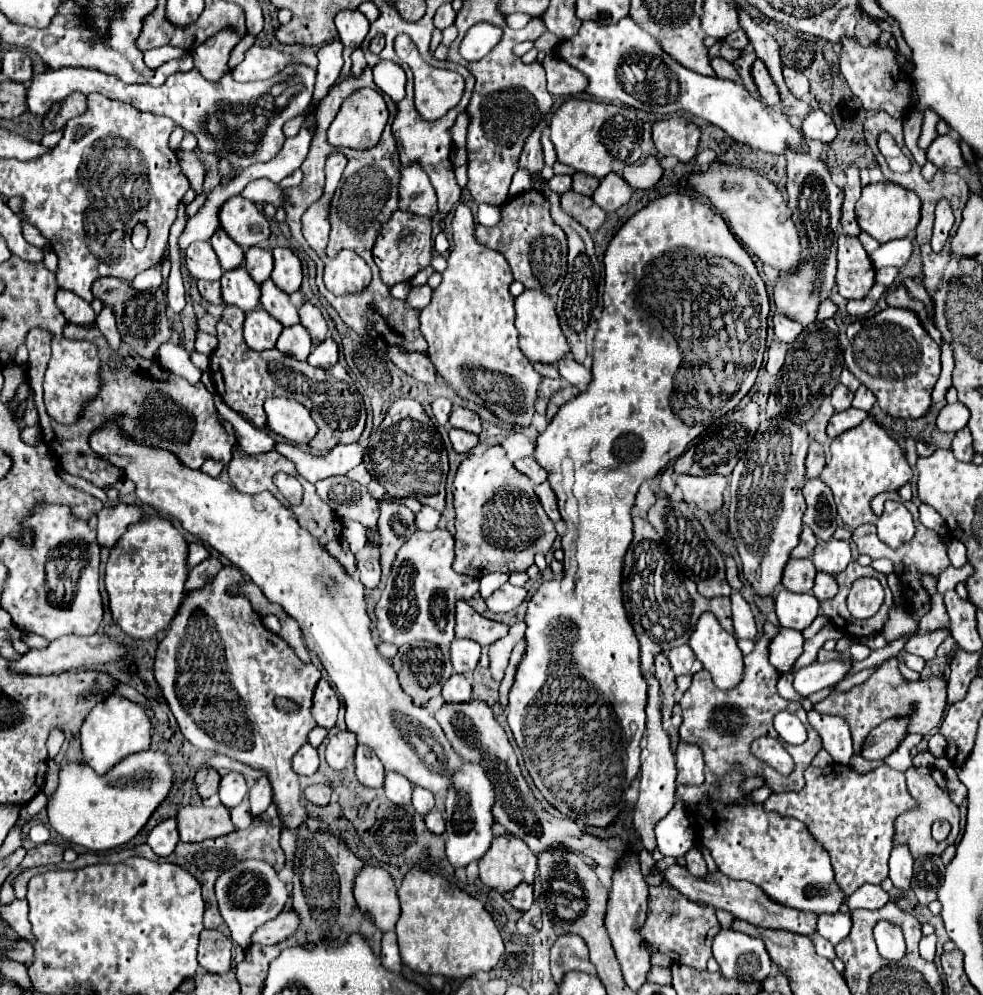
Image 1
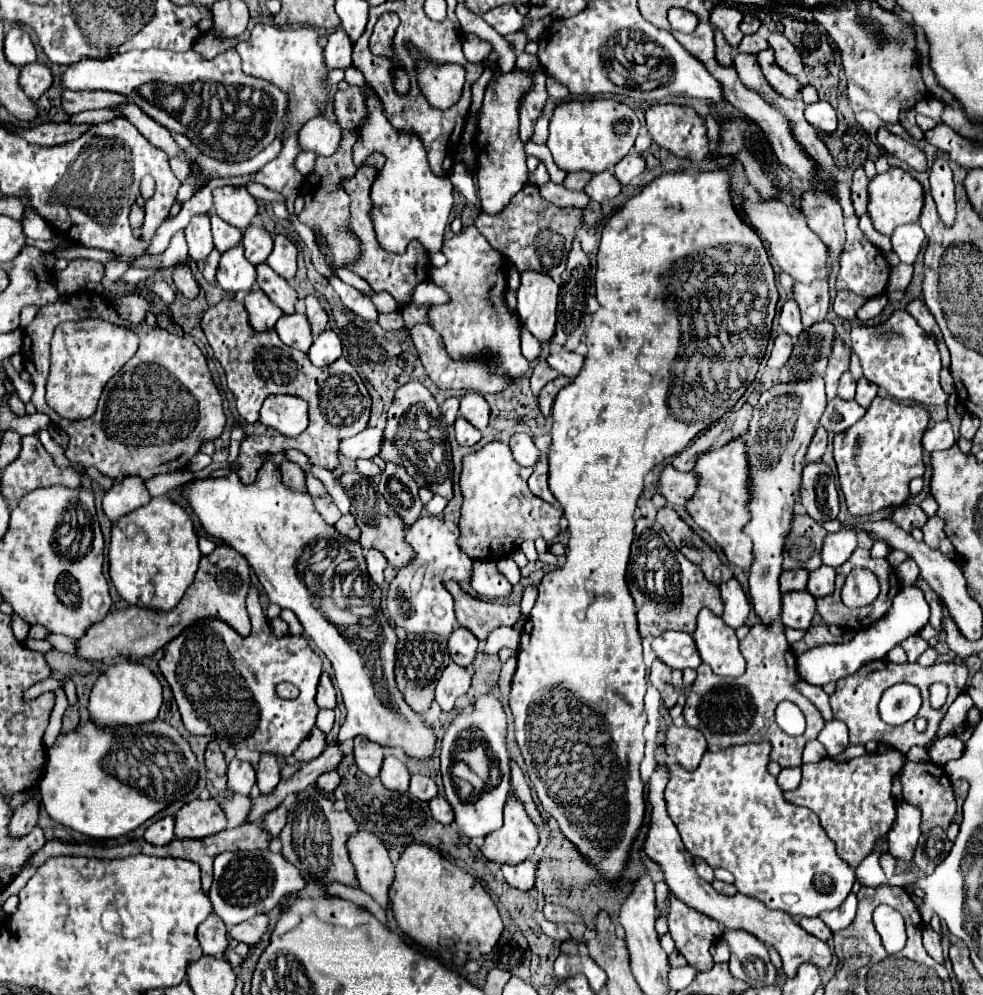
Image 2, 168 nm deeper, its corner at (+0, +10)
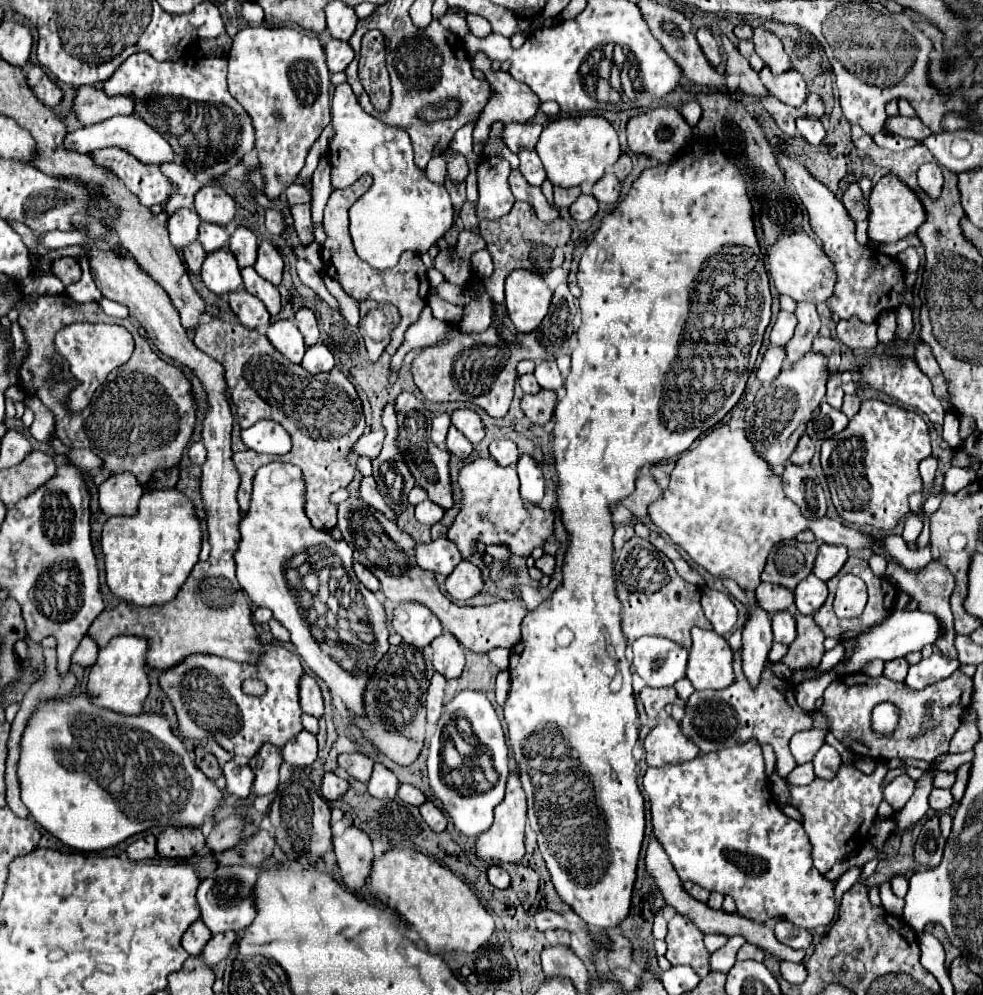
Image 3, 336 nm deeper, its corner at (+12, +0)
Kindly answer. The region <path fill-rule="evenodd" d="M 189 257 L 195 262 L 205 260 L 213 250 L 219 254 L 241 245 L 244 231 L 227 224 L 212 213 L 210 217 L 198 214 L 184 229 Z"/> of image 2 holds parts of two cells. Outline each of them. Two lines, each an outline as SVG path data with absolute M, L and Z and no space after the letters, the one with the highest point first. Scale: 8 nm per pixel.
M214 213L210 216L210 224L212 227L214 250L217 250L219 254L241 245L244 231L231 226L231 224L227 224Z
M198 214L184 229L189 257L195 262L205 260L214 250L210 217Z

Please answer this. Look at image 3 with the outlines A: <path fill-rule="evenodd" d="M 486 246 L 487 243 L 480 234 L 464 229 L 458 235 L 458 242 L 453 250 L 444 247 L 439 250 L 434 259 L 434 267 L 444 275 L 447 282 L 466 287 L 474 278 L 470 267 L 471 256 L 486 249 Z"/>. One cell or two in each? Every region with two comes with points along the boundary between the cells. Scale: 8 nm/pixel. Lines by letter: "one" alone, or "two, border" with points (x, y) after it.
A: one

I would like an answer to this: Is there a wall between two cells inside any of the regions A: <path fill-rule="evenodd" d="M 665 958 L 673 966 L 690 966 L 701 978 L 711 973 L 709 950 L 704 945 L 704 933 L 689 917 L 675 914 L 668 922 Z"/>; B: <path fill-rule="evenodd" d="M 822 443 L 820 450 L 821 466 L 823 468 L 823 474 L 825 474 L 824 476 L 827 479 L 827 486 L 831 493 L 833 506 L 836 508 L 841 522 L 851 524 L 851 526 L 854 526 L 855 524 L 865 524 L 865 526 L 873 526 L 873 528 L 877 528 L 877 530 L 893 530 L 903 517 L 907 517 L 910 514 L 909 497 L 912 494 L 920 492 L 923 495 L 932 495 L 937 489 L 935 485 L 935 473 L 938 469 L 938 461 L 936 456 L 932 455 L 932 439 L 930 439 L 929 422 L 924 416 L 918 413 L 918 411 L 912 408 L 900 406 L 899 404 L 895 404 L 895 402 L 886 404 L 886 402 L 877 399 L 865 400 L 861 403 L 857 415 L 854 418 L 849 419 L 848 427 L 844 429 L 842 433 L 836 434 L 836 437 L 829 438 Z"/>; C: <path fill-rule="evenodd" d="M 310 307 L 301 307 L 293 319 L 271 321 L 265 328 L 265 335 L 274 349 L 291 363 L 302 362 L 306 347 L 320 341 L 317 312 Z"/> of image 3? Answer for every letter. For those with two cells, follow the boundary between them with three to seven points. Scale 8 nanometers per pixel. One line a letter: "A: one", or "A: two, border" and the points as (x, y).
A: one
B: two, border (931, 455), (918, 465), (918, 473), (921, 480), (920, 491)
C: two, border (293, 319), (300, 333), (305, 347)

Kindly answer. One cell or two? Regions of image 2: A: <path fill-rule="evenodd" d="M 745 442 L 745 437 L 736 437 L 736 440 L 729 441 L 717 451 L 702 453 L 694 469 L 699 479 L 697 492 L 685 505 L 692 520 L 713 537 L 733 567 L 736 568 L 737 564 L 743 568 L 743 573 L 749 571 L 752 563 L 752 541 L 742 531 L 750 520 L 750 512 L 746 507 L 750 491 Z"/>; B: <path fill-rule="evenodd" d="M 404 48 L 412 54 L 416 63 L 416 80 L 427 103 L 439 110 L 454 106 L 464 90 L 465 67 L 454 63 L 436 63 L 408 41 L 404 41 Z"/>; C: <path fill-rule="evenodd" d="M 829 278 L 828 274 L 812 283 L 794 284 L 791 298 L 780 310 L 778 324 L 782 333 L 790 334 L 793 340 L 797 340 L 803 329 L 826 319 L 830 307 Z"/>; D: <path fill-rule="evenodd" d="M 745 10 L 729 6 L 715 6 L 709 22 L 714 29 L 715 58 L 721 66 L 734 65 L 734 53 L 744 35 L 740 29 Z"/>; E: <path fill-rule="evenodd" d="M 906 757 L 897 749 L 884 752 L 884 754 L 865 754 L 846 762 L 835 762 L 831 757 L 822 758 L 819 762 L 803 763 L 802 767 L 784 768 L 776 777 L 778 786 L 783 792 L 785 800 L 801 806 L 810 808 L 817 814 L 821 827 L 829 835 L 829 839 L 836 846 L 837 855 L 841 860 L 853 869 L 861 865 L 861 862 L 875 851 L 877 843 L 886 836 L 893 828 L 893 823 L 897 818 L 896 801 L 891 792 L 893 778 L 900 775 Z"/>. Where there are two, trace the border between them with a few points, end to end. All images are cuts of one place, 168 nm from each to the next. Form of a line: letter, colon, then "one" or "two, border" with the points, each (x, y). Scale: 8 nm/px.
A: one
B: one
C: two, border (789, 298), (797, 304), (804, 328)
D: two, border (714, 29), (716, 28), (722, 34), (734, 50)
E: two, border (800, 767), (801, 778), (798, 785), (793, 789), (784, 791)

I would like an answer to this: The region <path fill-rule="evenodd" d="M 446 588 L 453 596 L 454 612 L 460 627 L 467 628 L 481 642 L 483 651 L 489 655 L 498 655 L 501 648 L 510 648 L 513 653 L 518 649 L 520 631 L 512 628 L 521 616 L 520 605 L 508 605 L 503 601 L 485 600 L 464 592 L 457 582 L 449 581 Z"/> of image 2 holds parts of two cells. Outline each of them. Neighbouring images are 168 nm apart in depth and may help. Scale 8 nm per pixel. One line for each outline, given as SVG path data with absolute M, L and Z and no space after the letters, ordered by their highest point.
M449 581L446 588L453 596L454 612L460 627L473 632L480 642L496 628L514 626L521 616L520 605L473 596L464 592L457 582Z
M501 626L489 634L489 637L481 642L483 651L489 655L498 655L501 648L510 648L513 653L518 649L520 642L520 631L512 627Z

